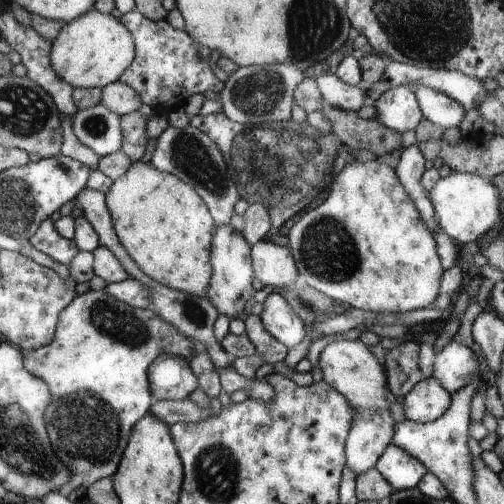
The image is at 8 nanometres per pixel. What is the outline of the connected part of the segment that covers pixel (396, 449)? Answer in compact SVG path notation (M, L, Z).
M394 443L382 454L375 467L395 491L417 488L428 474L427 466L420 459L414 458L407 450Z

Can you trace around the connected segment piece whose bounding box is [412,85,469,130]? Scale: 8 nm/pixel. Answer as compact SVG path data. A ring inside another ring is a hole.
M414 85L412 90L426 119L443 130L459 126L465 117L469 117L459 102L446 96L443 92L422 85Z

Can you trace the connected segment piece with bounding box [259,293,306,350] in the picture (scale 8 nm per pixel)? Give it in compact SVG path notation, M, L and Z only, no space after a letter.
M270 293L259 317L262 324L278 342L287 346L288 350L296 346L306 336L305 322L295 310L278 293Z

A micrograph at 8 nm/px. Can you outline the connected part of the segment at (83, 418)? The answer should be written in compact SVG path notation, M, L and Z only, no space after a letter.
M89 289L77 294L60 313L55 337L48 346L24 353L24 358L28 358L28 371L44 379L52 386L52 394L56 394L56 402L48 406L48 434L51 442L56 442L56 456L73 474L71 480L78 487L75 494L81 494L96 481L118 472L134 426L152 409L150 398L153 394L147 373L150 366L163 353L189 360L199 349L198 342L189 339L167 319L155 316L152 308L137 309L104 289Z

